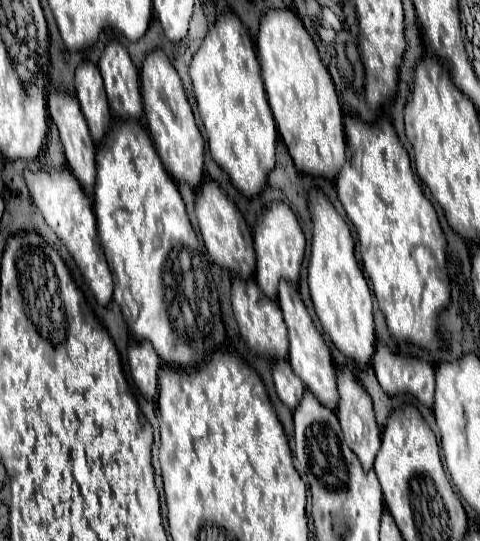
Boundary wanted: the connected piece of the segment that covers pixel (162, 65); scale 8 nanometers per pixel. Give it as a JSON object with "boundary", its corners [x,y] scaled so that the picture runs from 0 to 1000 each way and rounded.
{"boundary":[[[335,91],[315,94],[294,120],[294,179],[302,198],[302,224],[323,264],[323,275],[344,305],[344,312],[377,335],[390,335],[415,349],[423,335],[423,253],[406,231],[398,194],[390,187],[381,153]]]}

